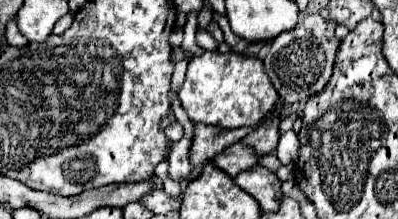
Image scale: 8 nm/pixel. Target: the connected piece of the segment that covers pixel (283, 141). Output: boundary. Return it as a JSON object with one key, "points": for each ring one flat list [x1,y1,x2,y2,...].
{"points":[[288,130,286,134,280,136,280,142,278,142,278,148,276,148,276,156,282,164,294,164,296,156,298,156,298,148,300,148,300,142,298,142,298,136,296,132]]}

